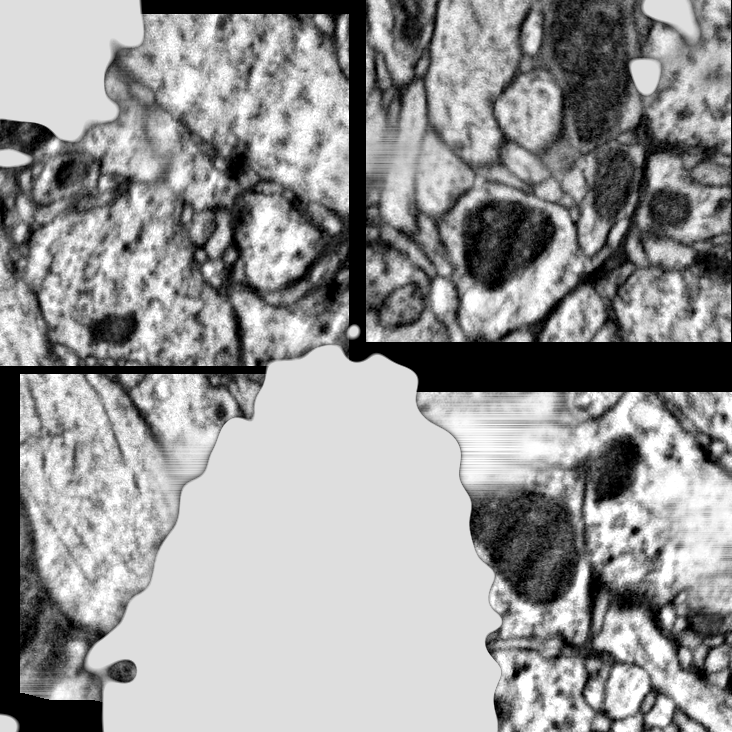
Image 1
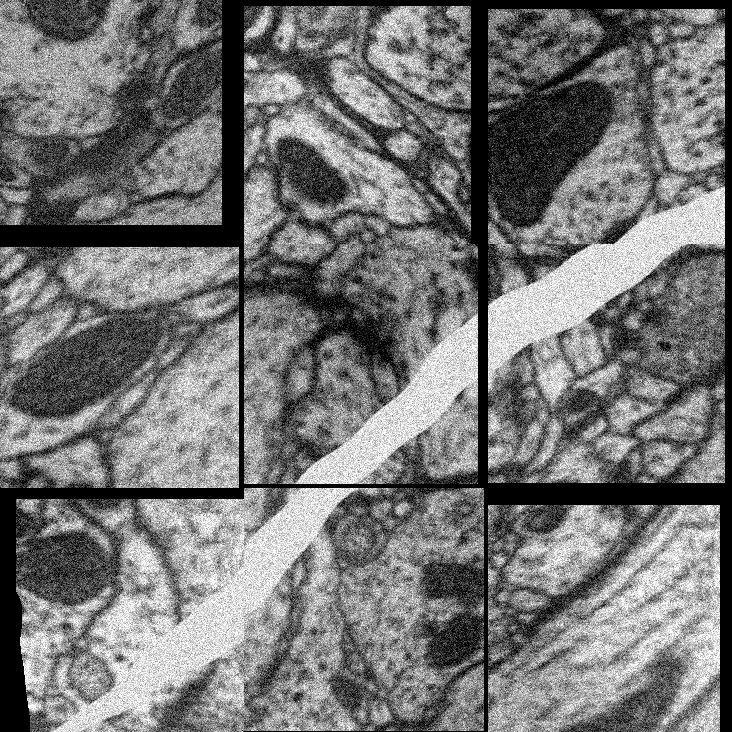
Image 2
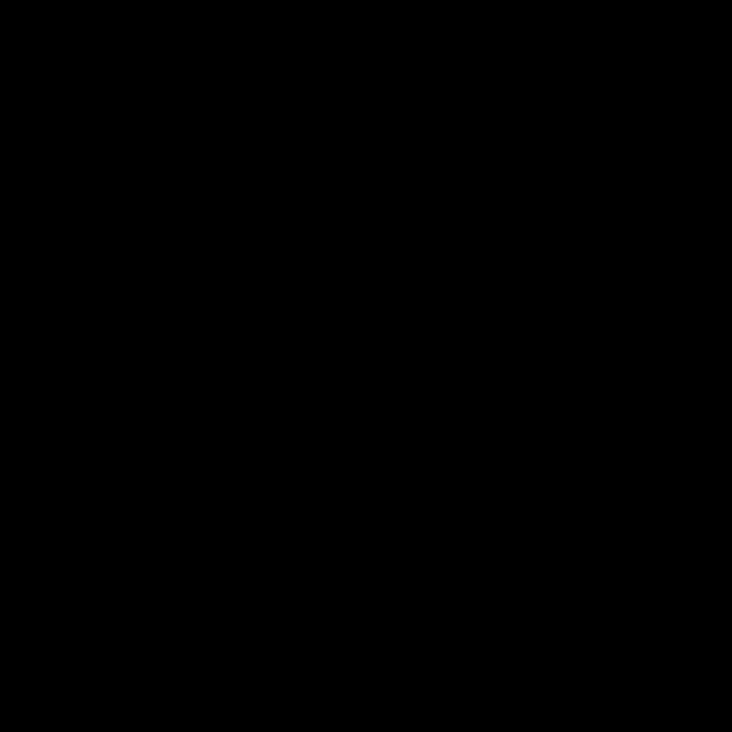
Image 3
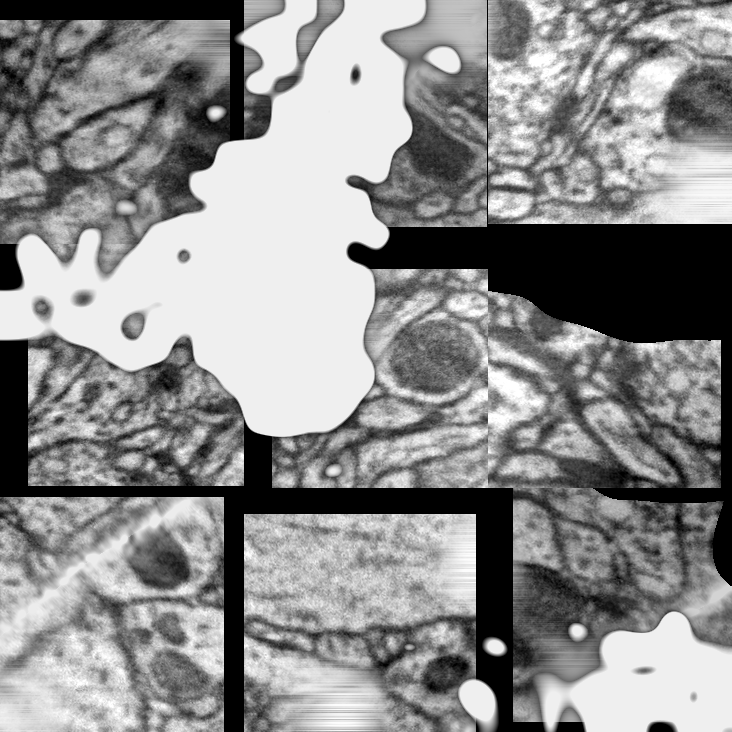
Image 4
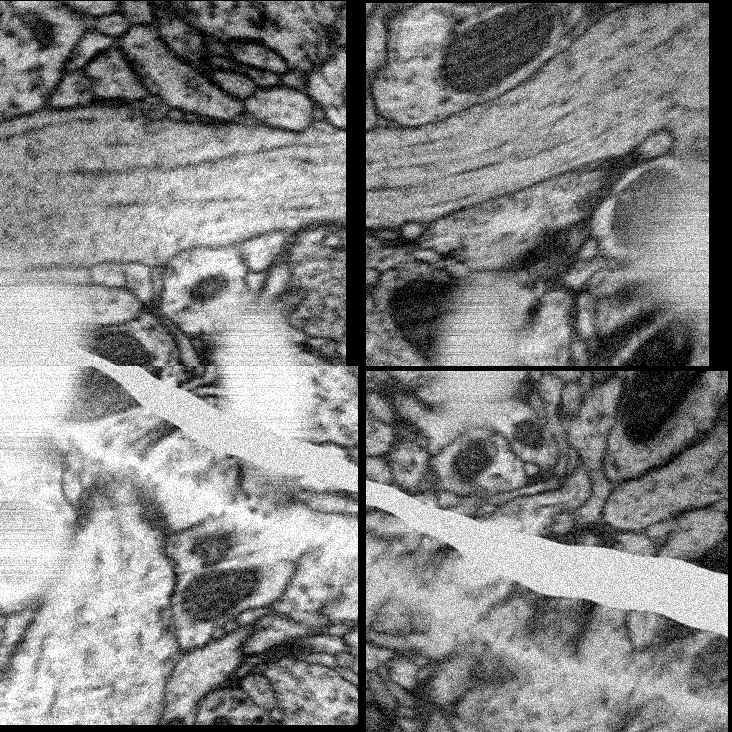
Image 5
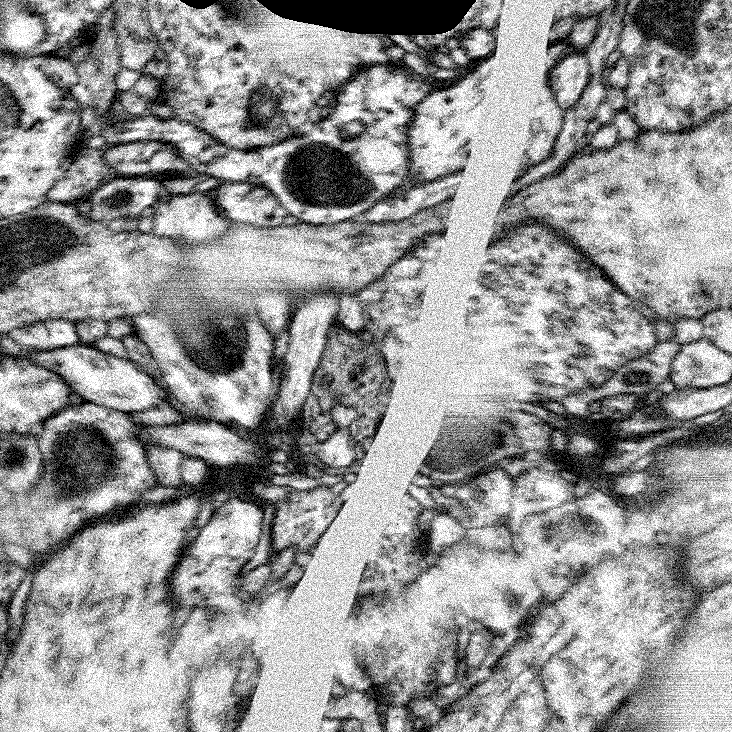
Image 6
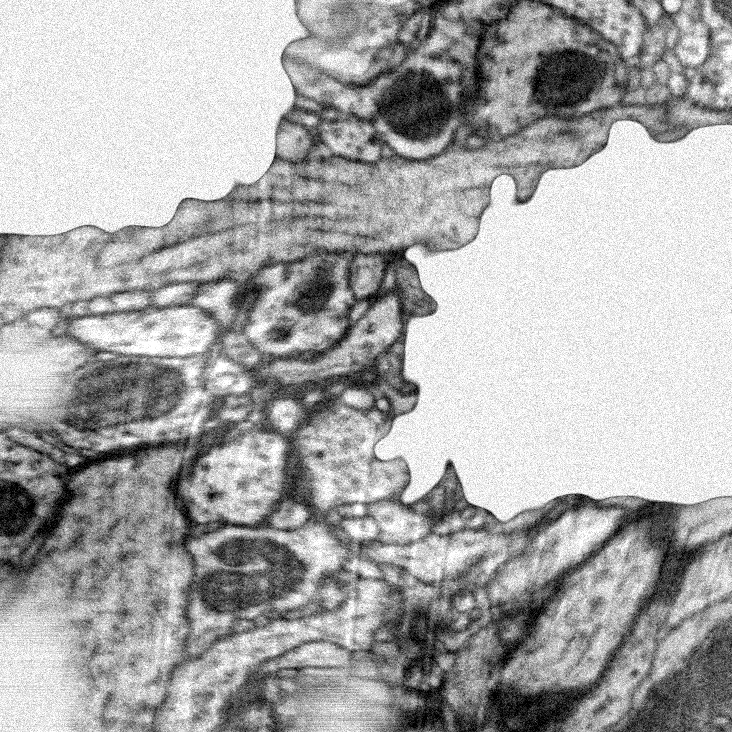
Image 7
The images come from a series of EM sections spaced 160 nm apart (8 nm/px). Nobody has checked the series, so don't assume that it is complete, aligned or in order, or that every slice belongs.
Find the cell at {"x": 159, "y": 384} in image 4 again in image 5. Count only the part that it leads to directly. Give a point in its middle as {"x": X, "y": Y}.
{"x": 320, "y": 577}

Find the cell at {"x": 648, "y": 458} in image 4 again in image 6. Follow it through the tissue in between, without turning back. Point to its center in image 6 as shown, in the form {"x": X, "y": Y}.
{"x": 186, "y": 216}

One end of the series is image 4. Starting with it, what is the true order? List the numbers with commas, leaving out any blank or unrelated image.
4, 5, 7, 6, 1, 2

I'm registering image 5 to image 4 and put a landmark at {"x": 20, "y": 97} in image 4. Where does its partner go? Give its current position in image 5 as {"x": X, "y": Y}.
{"x": 565, "y": 467}

